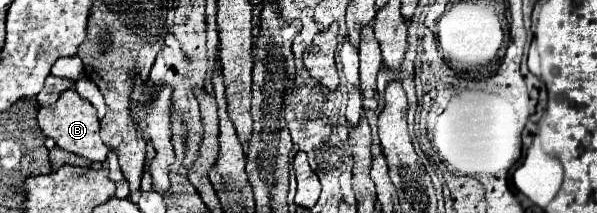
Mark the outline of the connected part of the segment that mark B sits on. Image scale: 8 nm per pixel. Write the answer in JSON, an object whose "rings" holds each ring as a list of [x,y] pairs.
{"rings":[[[68,89],[60,95],[60,99],[54,105],[40,107],[36,119],[38,119],[38,125],[44,131],[44,135],[52,137],[58,147],[62,147],[74,155],[86,157],[90,161],[106,161],[106,155],[110,149],[100,139],[100,133],[98,133],[100,121],[96,117],[96,109],[88,101],[80,99],[80,95],[76,91]]]}

